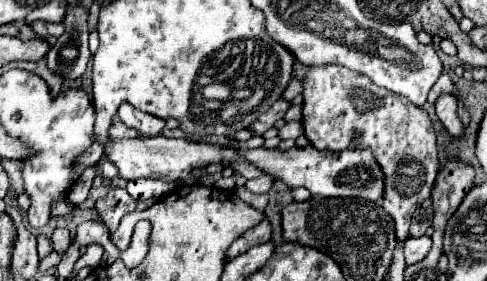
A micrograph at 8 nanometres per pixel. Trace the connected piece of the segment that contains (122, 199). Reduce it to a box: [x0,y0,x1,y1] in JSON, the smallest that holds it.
[95,188,156,234]

